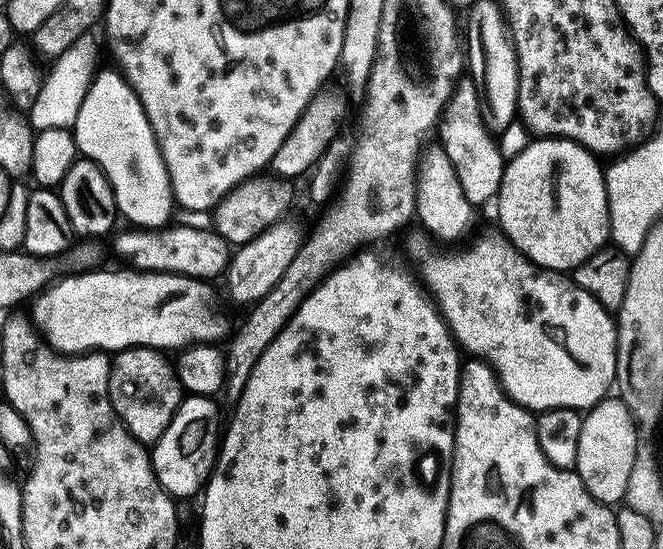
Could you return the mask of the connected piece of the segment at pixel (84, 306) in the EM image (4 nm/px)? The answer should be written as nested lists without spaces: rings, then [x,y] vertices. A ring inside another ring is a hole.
[[[89,270],[79,274],[69,274],[53,283],[47,290],[39,293],[36,303],[37,327],[46,335],[50,344],[62,354],[83,354],[93,350],[103,350],[108,354],[115,354],[122,348],[154,348],[157,350],[183,350],[194,344],[212,344],[220,336],[220,312],[216,309],[216,296],[212,293],[211,283],[195,280],[179,272],[165,272],[163,270],[135,270],[136,272],[96,272]]]

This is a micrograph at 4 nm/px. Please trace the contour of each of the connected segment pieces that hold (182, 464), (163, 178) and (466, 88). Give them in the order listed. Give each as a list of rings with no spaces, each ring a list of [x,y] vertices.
[[[185,395],[180,409],[174,414],[170,426],[151,445],[152,468],[168,495],[173,498],[192,498],[208,483],[213,468],[216,467],[218,449],[222,443],[222,420],[216,409],[215,399],[207,396]]]
[[[99,71],[95,77],[85,101],[78,112],[74,125],[76,147],[79,155],[86,160],[92,160],[103,169],[116,195],[116,210],[121,217],[129,220],[129,225],[143,226],[148,230],[159,230],[169,223],[174,212],[174,197],[168,171],[160,153],[154,130],[144,113],[144,107],[136,91],[130,87],[119,71]]]
[[[464,78],[452,89],[444,111],[438,121],[438,143],[446,150],[446,158],[454,166],[454,174],[458,174],[458,182],[462,182],[462,194],[474,206],[495,201],[500,190],[502,174],[506,163],[505,153],[494,139],[493,133],[484,126],[480,113],[480,95],[476,93],[476,84],[470,78]]]

